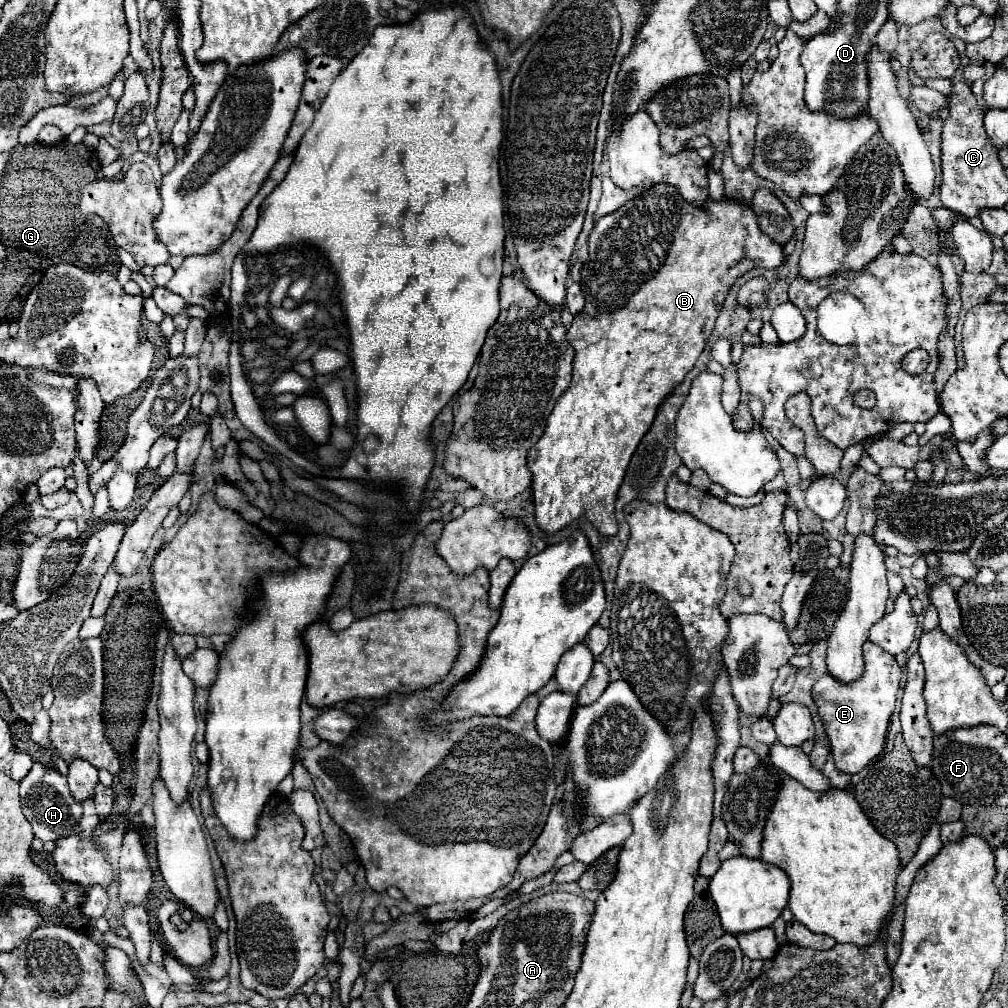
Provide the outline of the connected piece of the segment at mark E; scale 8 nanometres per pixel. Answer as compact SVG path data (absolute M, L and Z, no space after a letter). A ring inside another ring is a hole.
M867 641L863 645L865 673L853 681L853 685L841 685L837 677L825 673L813 685L813 703L817 705L819 719L825 727L825 735L831 745L835 765L843 773L859 773L871 759L883 753L885 735L895 711L895 699L901 683L901 669L893 655Z

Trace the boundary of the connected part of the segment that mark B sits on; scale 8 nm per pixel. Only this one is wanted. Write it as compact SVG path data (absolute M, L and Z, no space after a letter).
M653 185L595 223L589 235L589 257L581 269L585 307L573 317L567 331L567 341L575 349L573 379L555 403L543 437L527 455L533 475L535 521L545 535L555 535L579 519L589 521L601 537L617 535L613 509L629 459L653 423L663 397L693 369L701 355L711 333L705 323L719 315L723 299L739 275L751 267L771 269L783 263L783 245L761 233L749 207L729 199L709 199L703 209L693 207L671 185Z

